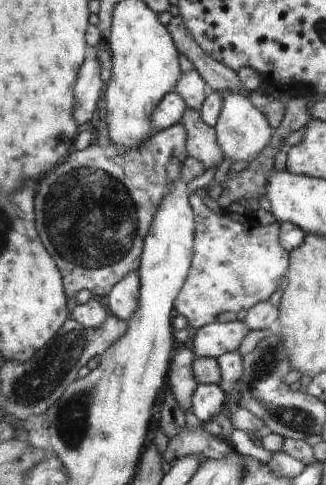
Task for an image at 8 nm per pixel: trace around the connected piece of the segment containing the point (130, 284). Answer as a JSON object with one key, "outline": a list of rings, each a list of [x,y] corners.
{"outline":[[[137,273],[128,274],[122,282],[119,282],[108,294],[108,308],[112,315],[130,322],[138,308],[140,289]]]}

